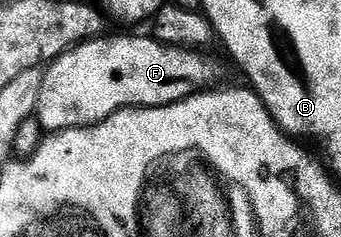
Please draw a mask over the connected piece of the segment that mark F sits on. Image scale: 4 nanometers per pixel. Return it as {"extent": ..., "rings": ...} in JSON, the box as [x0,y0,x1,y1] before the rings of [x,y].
{"extent":[37,35,219,133],"rings":[[[119,35],[116,39],[107,39],[108,37],[100,37],[98,39],[89,39],[82,43],[76,43],[75,46],[64,52],[58,59],[50,64],[51,68],[46,68],[43,76],[43,84],[39,93],[39,105],[37,108],[37,119],[43,122],[44,132],[54,133],[69,127],[88,127],[91,124],[99,123],[103,119],[107,119],[115,111],[119,111],[127,107],[159,107],[168,103],[175,103],[181,99],[186,99],[196,89],[206,88],[208,85],[215,85],[219,79],[219,63],[215,59],[210,59],[207,55],[202,55],[202,50],[188,49],[182,45],[172,45],[169,43],[161,43],[154,37],[142,39],[139,35]]]}

